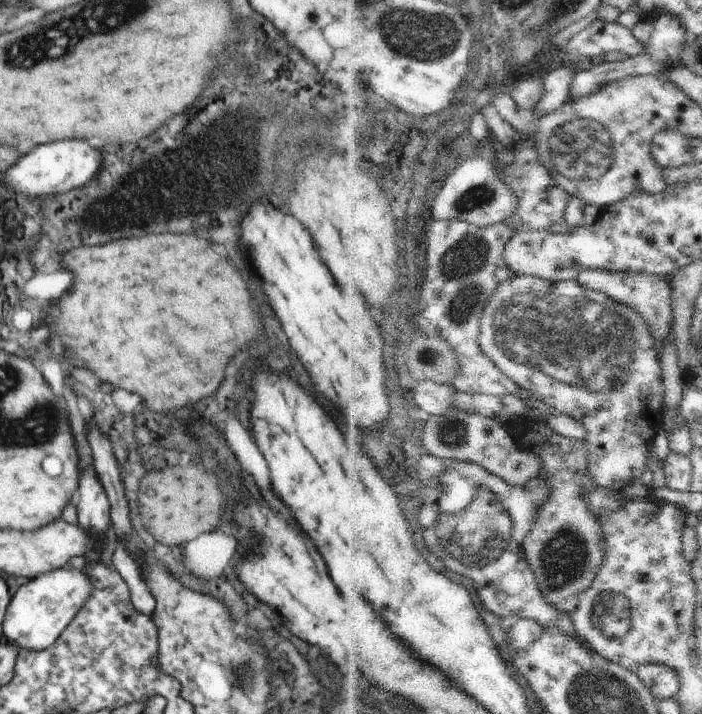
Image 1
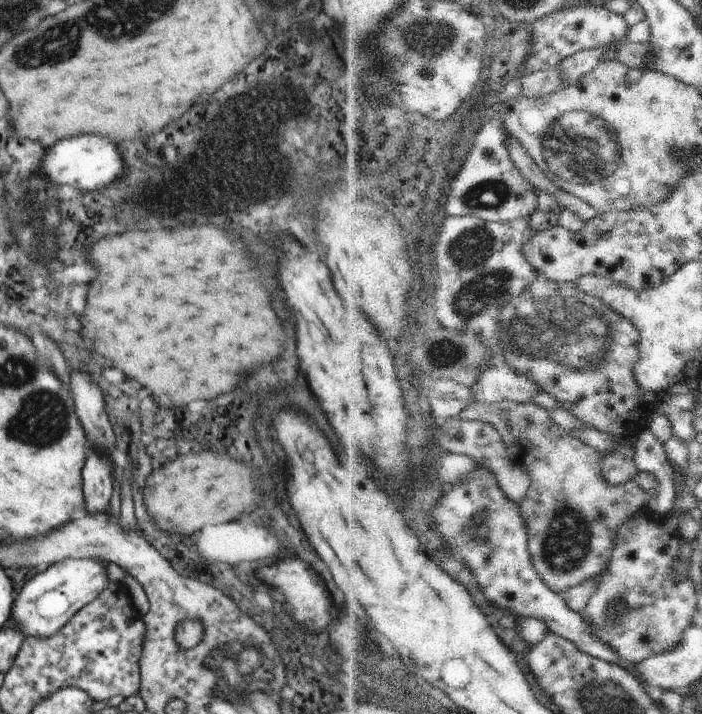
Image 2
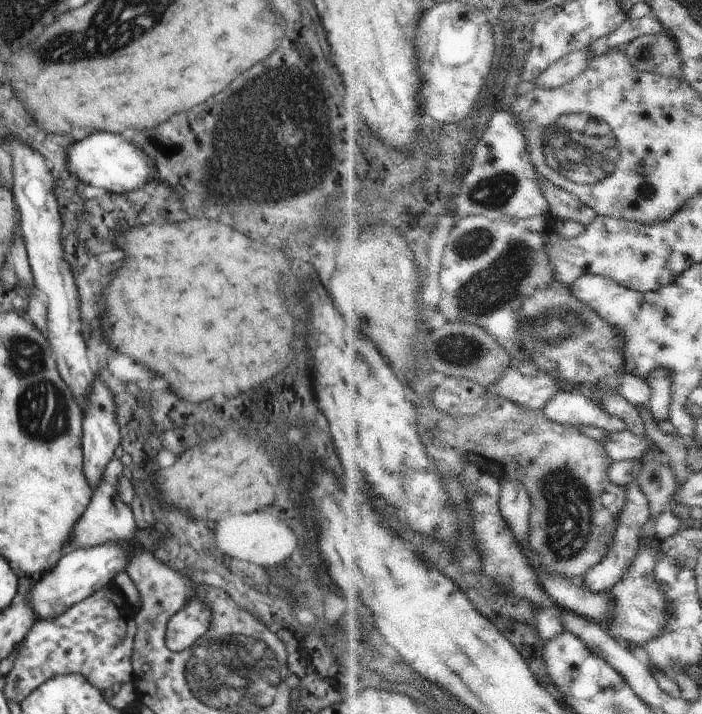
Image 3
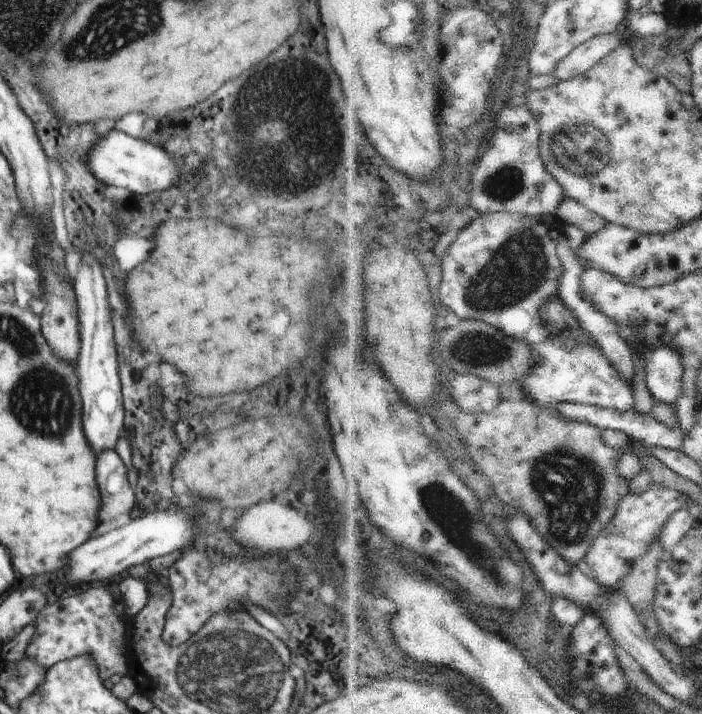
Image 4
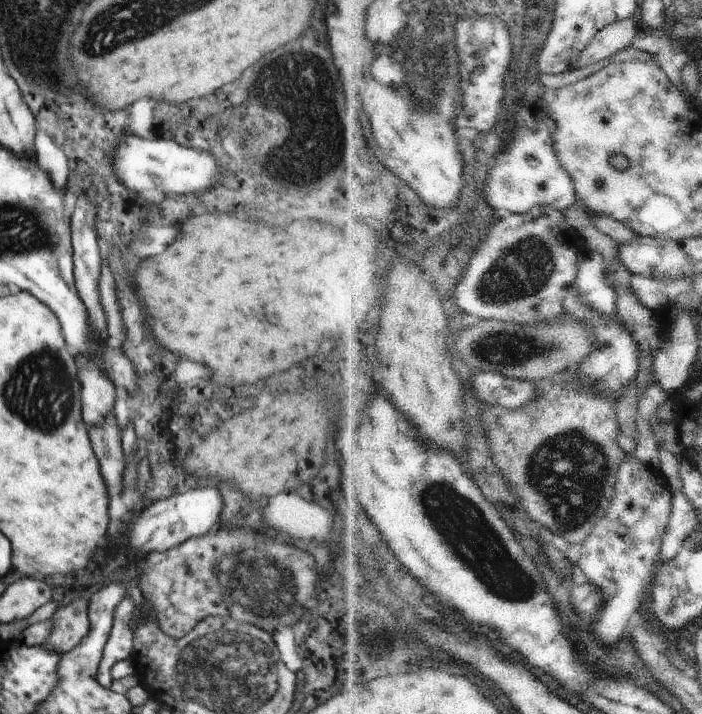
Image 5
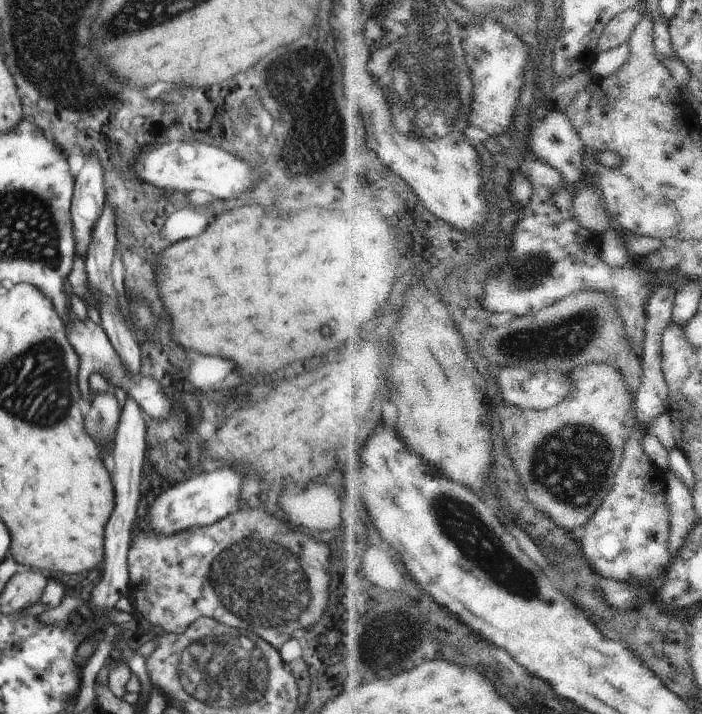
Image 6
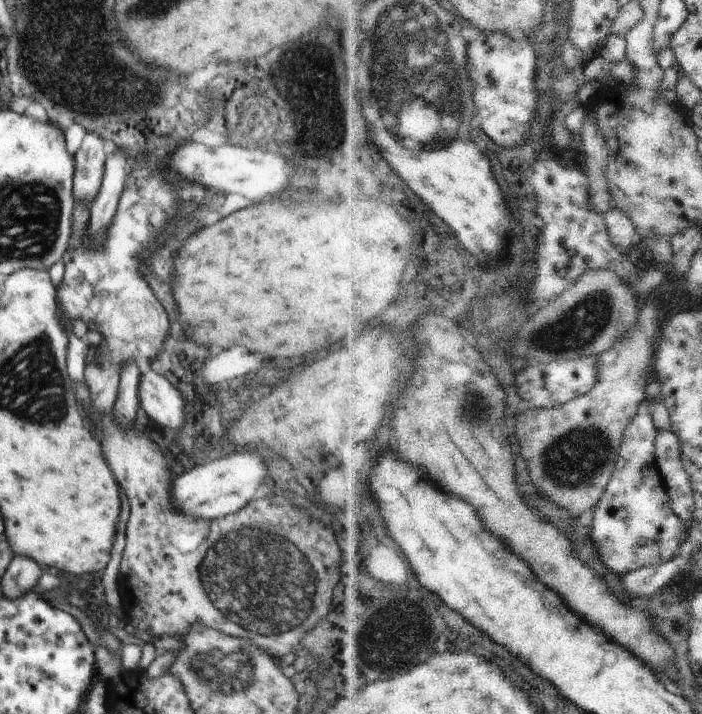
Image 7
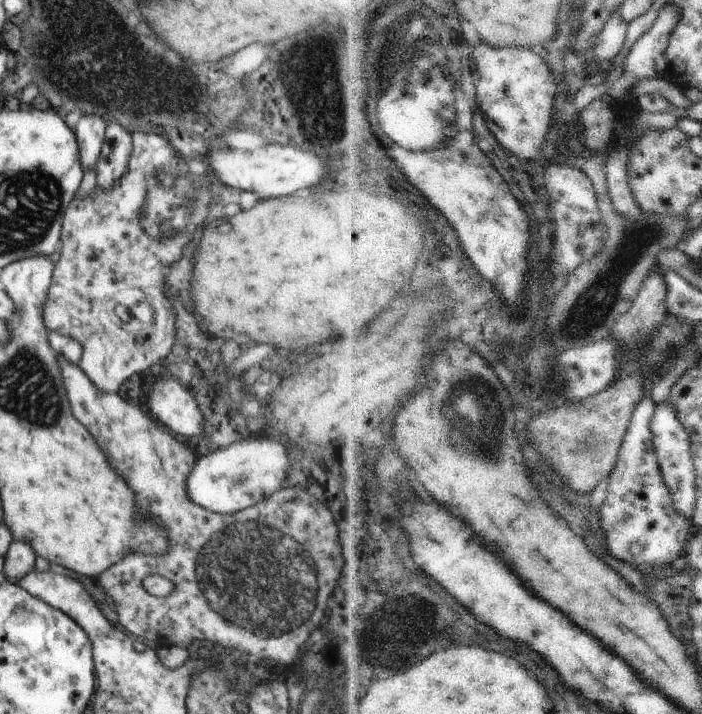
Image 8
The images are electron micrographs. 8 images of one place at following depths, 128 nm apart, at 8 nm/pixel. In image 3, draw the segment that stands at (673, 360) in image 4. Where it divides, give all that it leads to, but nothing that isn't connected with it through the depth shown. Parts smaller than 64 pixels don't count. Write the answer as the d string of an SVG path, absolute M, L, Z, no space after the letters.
M658 367L649 377L649 384L653 391L651 412L658 422L668 421L671 417L675 384L672 369Z

